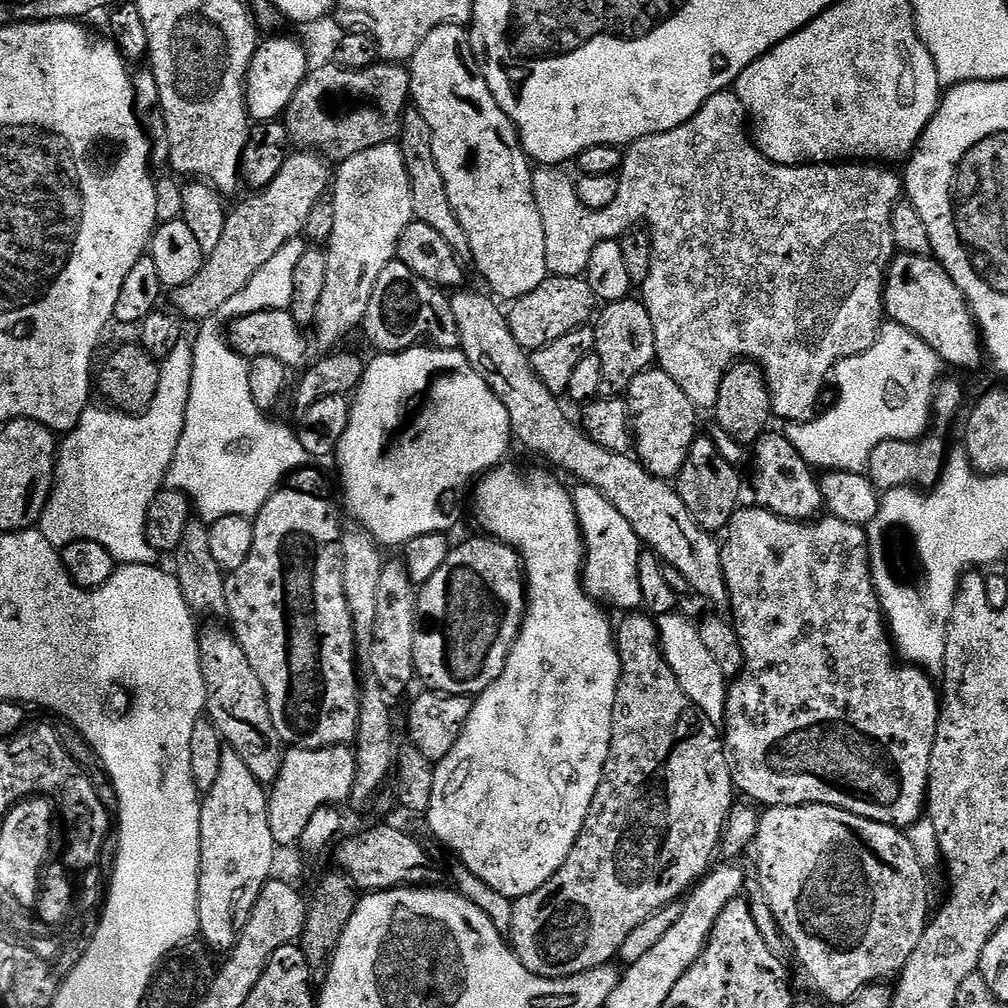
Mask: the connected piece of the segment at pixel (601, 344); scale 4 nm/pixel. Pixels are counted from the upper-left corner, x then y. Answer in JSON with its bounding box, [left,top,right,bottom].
[594,298,657,397]

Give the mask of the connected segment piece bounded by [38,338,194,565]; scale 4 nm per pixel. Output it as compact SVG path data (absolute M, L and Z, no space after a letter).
M191 339L180 340L178 346L174 346L174 351L160 364L158 390L145 412L129 414L117 412L108 406L85 407L81 411L78 426L71 428L65 440L59 441L52 492L38 521L38 531L58 550L75 540L89 540L98 542L98 546L106 549L116 559L117 565L157 563L158 553L150 546L150 542L146 542L144 533L146 510L165 487L164 479L182 438L190 382L194 374L192 345Z

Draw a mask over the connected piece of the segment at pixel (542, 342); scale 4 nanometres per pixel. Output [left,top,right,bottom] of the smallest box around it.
[506,275,598,350]

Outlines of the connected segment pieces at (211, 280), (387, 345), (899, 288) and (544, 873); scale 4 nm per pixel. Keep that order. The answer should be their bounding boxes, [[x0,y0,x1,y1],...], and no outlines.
[[171,150,330,322],[362,262,460,354],[884,254,986,368],[426,462,620,902]]

